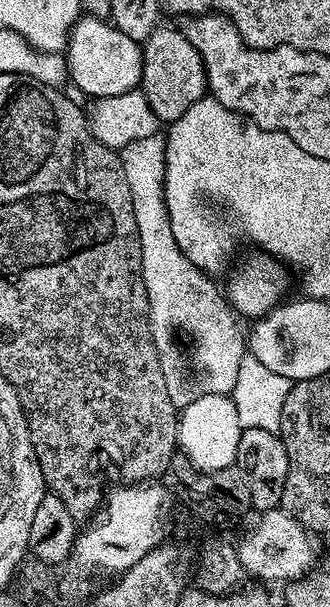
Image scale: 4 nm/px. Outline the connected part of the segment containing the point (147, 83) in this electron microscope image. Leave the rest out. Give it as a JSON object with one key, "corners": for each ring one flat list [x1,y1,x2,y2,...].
{"corners":[[159,25,143,40,139,90,162,124,173,123,195,101,206,98,208,85,201,55,190,45,184,30]]}

